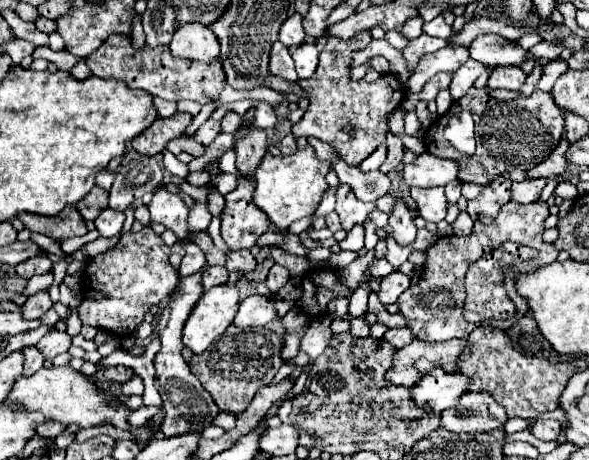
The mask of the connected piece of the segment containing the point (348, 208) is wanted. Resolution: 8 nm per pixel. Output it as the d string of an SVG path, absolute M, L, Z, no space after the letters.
M340 184L338 192L336 192L336 212L340 216L342 228L346 232L350 232L356 224L364 224L364 220L368 218L370 212L376 210L376 202L360 202L354 192L350 190L350 186Z

